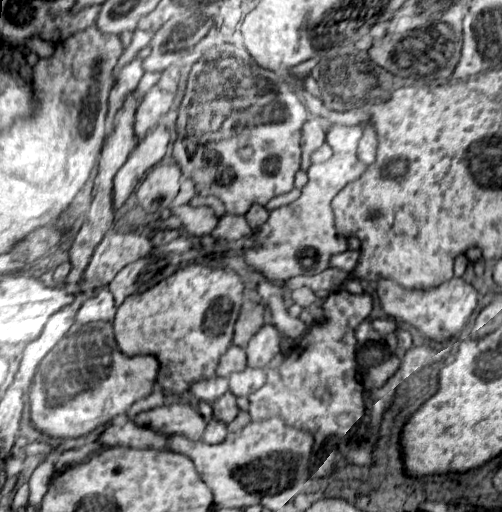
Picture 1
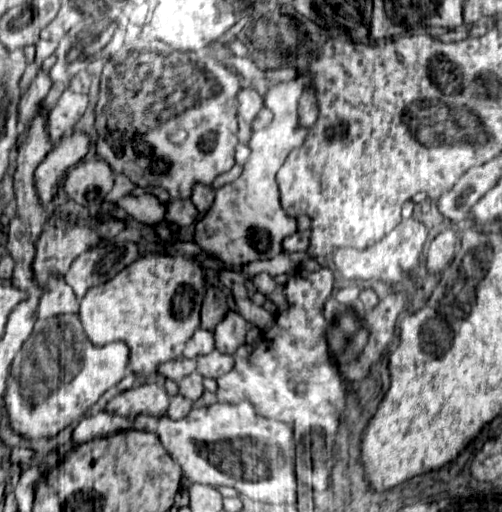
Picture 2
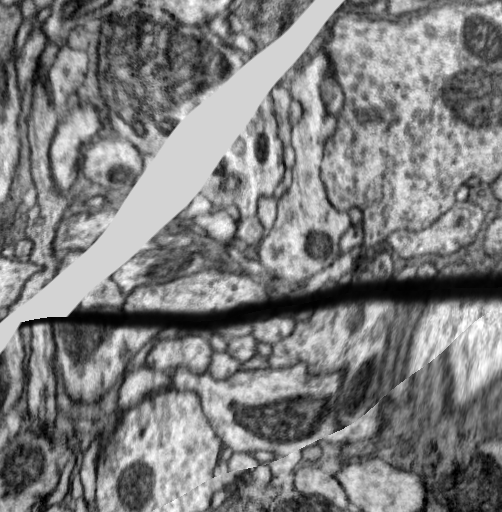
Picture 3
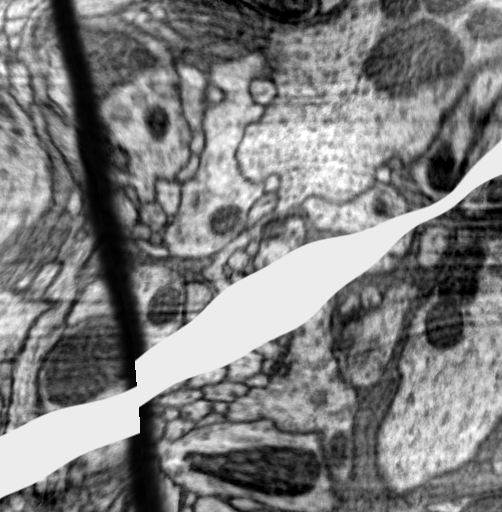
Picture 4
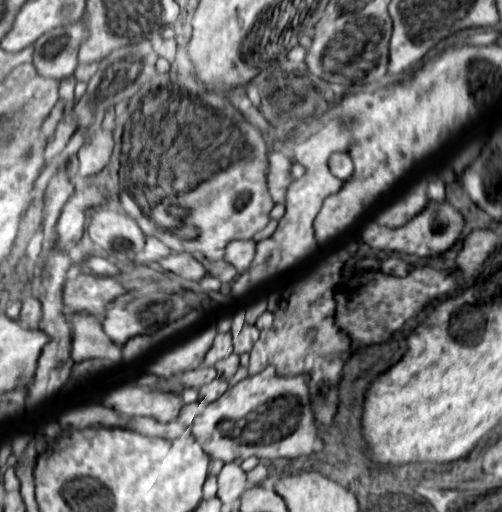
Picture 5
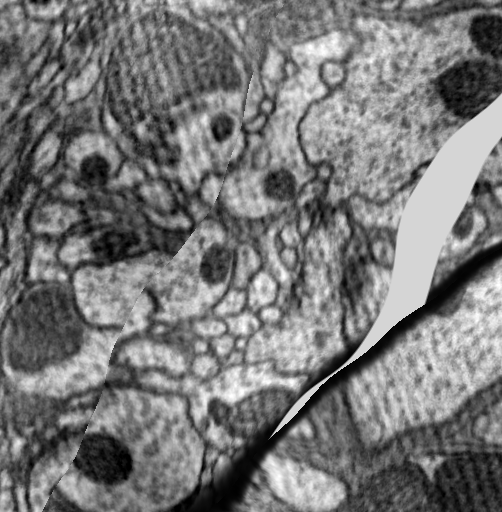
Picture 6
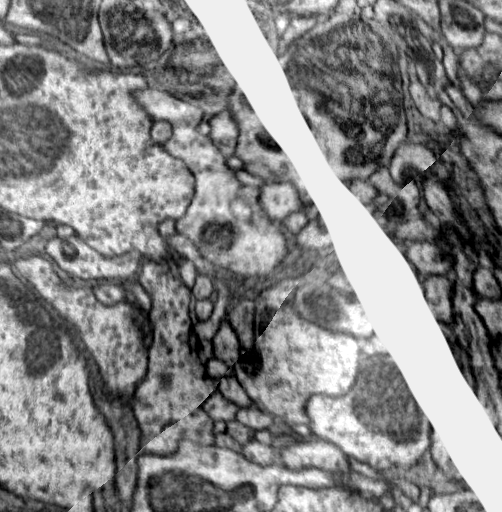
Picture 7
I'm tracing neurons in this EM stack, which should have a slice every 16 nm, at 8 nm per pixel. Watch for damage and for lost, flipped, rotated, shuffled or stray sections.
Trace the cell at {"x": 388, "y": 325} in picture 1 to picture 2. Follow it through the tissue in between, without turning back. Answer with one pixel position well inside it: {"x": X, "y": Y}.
{"x": 348, "y": 295}

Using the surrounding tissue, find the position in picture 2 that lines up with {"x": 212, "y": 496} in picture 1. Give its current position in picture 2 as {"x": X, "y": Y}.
{"x": 182, "y": 470}

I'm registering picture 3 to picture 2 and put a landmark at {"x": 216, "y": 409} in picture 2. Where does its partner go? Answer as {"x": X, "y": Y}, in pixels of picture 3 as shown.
{"x": 264, "y": 374}

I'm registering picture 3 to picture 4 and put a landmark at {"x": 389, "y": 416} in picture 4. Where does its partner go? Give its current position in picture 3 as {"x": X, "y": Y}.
{"x": 423, "y": 313}

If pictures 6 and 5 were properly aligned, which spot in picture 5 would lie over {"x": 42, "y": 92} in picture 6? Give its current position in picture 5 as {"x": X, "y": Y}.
{"x": 57, "y": 160}

